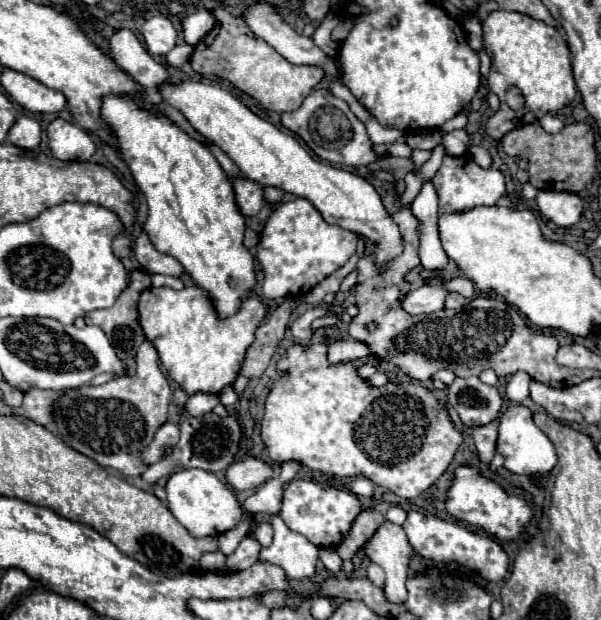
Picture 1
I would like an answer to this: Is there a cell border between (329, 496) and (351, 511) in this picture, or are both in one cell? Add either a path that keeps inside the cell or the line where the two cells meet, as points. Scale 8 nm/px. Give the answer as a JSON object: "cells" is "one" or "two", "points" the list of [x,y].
{"cells":"one","points":[[342,505],[353,509]]}

